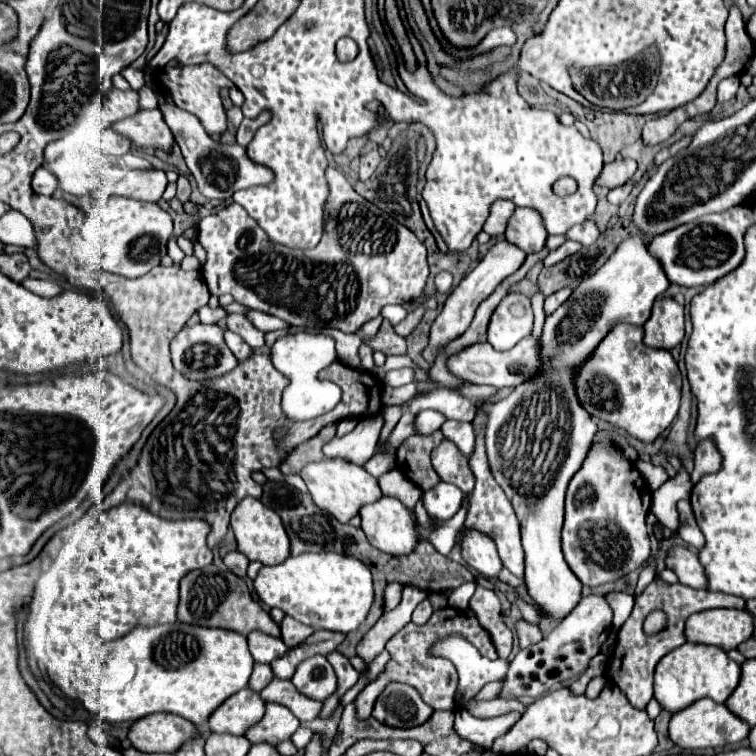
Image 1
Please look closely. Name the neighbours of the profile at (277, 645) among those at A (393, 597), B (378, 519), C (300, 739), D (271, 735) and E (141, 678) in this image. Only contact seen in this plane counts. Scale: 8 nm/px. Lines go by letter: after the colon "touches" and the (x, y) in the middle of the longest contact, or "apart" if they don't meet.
A: apart
B: apart
C: apart
D: apart
E: touches (249, 650)

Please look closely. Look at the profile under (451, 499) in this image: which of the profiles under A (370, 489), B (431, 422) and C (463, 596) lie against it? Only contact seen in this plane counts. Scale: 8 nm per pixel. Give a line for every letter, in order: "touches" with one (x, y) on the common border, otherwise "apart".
A: apart
B: apart
C: apart

